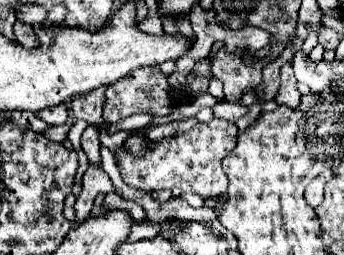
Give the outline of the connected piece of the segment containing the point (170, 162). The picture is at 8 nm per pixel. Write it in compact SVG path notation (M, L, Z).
M212 119L210 123L198 123L192 127L192 131L178 133L174 137L166 137L162 141L156 141L154 145L148 145L144 155L130 155L124 147L118 147L114 157L122 173L122 181L130 187L144 189L144 191L158 191L158 189L174 189L180 187L182 191L192 191L198 193L202 199L212 199L218 195L224 195L228 189L228 177L222 171L222 159L232 153L238 141L238 127L226 119Z

